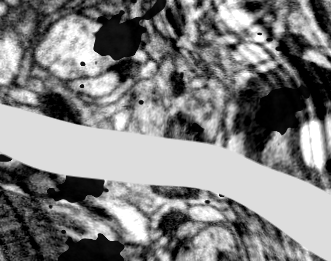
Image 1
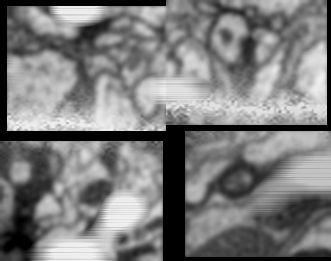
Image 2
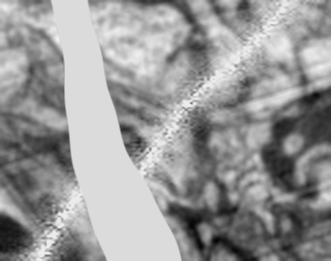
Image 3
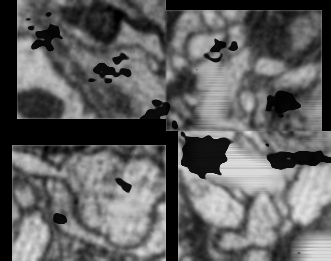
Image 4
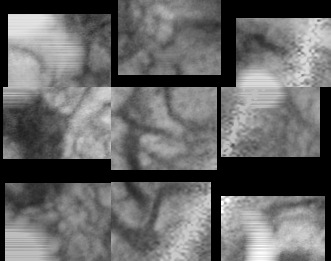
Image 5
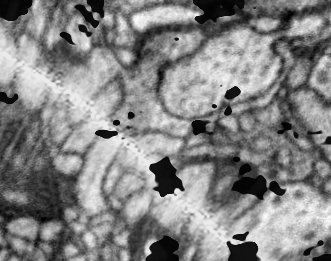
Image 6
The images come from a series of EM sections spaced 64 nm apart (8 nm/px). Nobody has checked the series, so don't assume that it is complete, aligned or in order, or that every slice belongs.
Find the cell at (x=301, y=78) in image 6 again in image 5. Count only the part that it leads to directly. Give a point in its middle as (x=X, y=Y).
(x=330, y=80)

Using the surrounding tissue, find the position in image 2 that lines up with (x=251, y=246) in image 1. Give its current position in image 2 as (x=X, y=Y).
(x=18, y=260)

